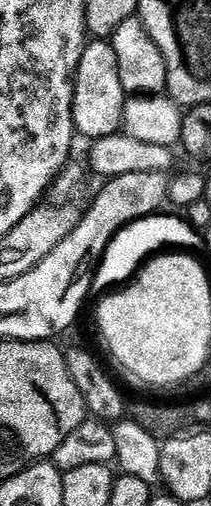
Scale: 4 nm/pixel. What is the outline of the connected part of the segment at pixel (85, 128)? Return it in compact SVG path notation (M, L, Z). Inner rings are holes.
M88 42L81 57L81 65L75 74L73 121L76 132L82 138L84 135L87 141L120 134L124 130L123 107L128 98L121 85L121 73L117 69L117 53L113 53L110 42Z

